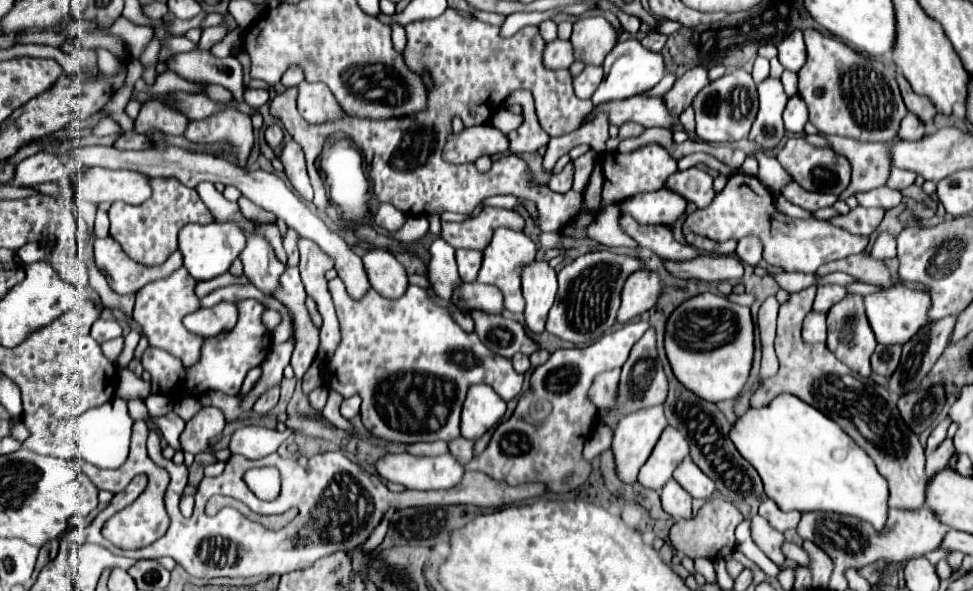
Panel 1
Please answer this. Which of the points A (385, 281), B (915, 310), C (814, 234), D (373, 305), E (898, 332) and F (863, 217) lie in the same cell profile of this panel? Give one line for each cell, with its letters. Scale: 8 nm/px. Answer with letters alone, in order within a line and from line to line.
A
B E
C
D
F

